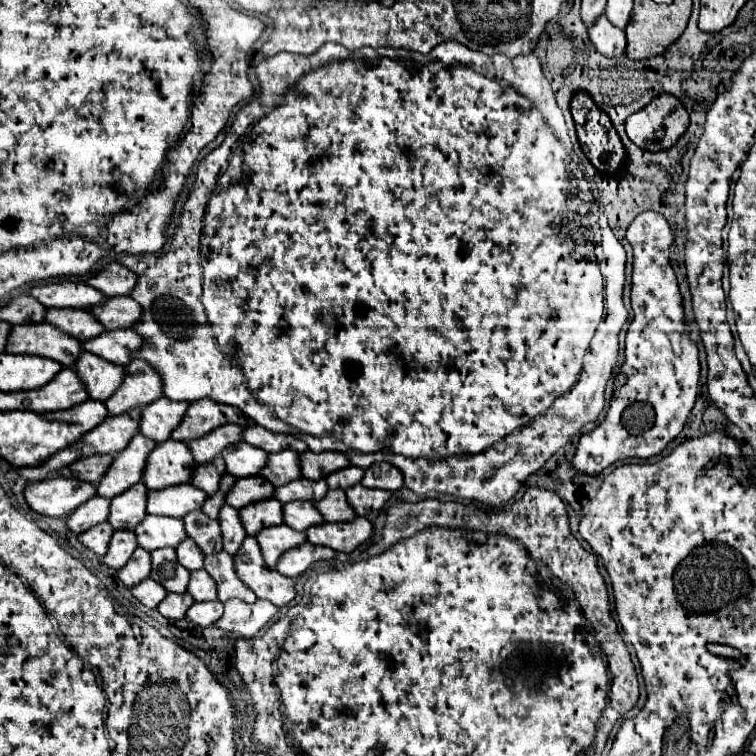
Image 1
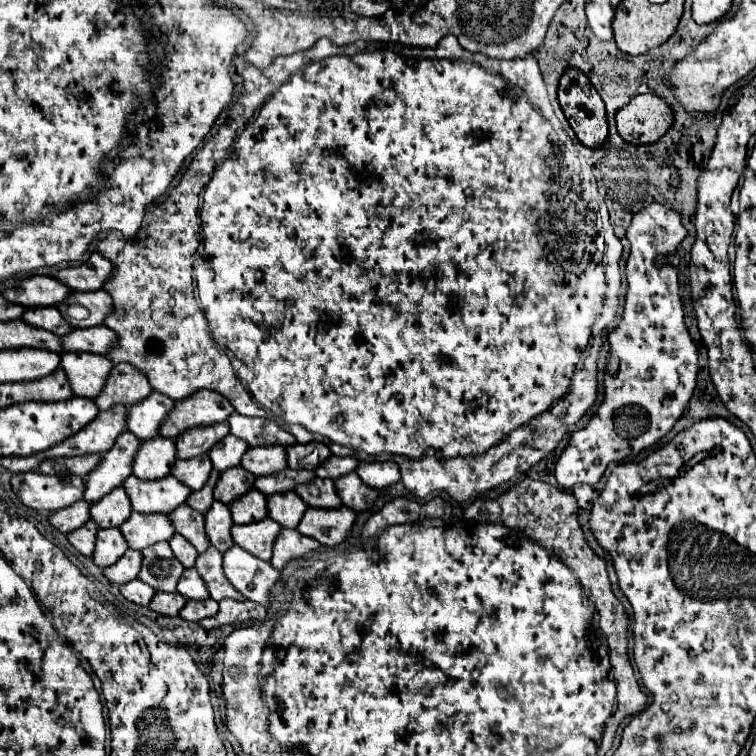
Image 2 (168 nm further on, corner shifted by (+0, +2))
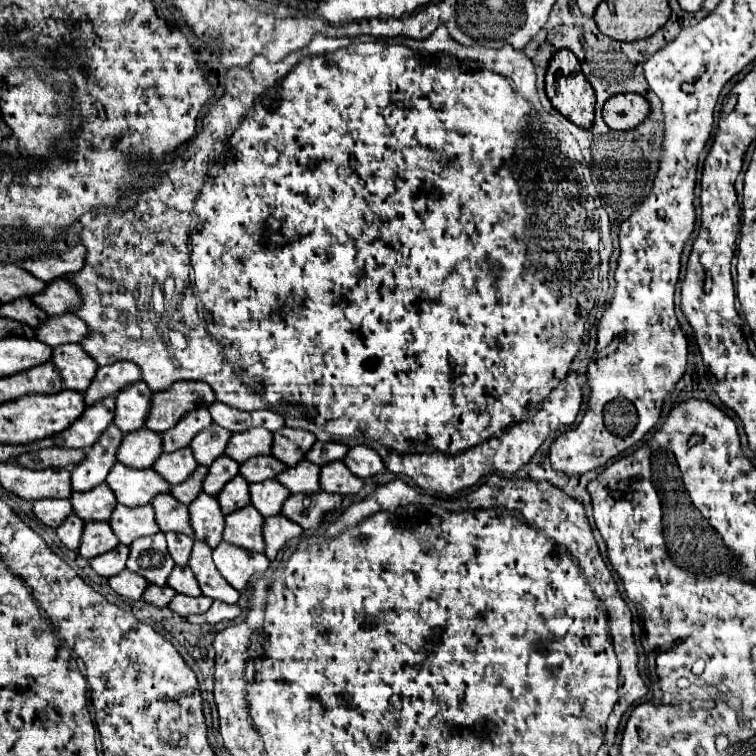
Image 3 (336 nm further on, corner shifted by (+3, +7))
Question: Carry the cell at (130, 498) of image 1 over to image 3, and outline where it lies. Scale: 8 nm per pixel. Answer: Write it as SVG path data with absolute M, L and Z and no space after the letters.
M100 484L88 492L72 492L70 502L74 506L74 514L80 516L84 522L108 520L118 504L108 484Z

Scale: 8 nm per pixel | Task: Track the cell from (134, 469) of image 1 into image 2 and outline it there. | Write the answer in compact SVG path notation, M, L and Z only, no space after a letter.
M123 431L117 437L115 445L103 455L101 463L85 477L85 495L83 495L83 499L87 503L99 501L105 493L119 487L121 481L127 479L127 475L131 475L133 457L139 449L139 443L141 441L129 431Z

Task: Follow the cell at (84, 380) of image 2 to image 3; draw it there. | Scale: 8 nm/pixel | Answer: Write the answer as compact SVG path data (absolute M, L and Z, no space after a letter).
M64 344L52 352L52 362L60 370L64 386L68 390L84 392L98 370L98 364L84 352L80 344Z

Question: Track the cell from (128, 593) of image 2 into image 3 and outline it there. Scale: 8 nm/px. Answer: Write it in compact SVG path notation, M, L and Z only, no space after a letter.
M124 570L124 572L108 578L108 584L112 586L112 590L116 594L130 598L130 600L140 600L144 594L144 588L148 586L148 582L142 576L132 574L130 570Z

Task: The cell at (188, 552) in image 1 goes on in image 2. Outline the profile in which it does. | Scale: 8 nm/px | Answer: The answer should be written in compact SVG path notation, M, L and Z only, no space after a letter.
M173 535L169 539L169 545L175 553L175 557L181 561L183 567L193 567L195 565L195 557L197 557L197 551L195 547L185 539L185 537L179 537L179 535Z

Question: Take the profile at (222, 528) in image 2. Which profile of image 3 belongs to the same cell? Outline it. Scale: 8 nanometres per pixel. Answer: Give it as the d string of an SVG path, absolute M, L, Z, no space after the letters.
M202 492L190 504L190 520L192 520L196 540L202 540L212 548L220 544L224 532L224 514L214 496Z

